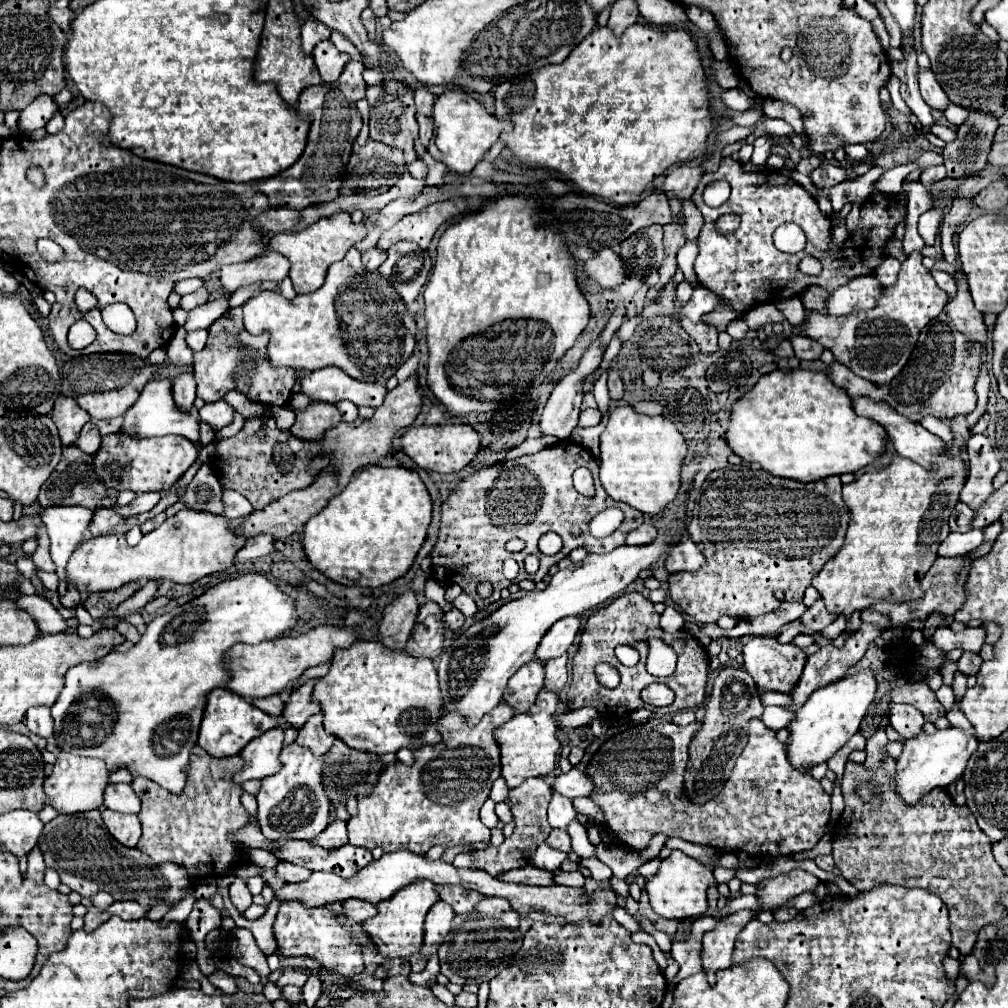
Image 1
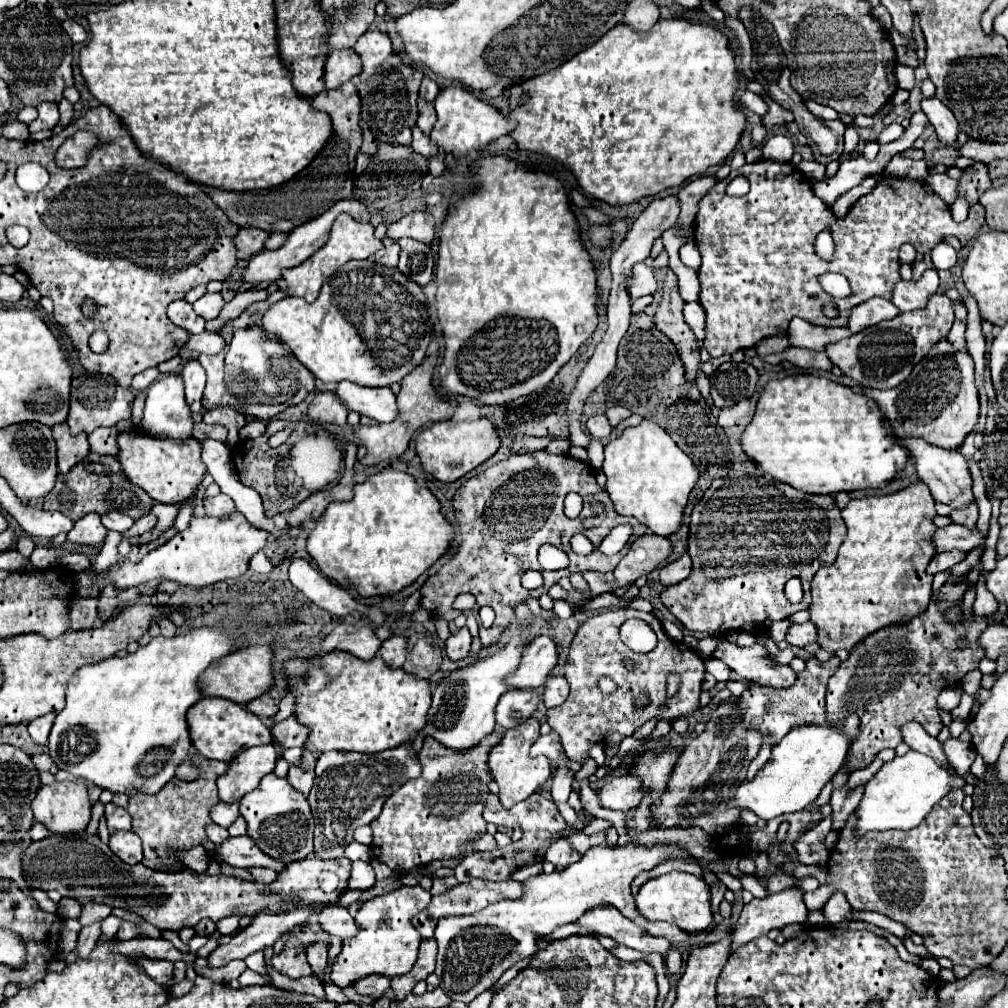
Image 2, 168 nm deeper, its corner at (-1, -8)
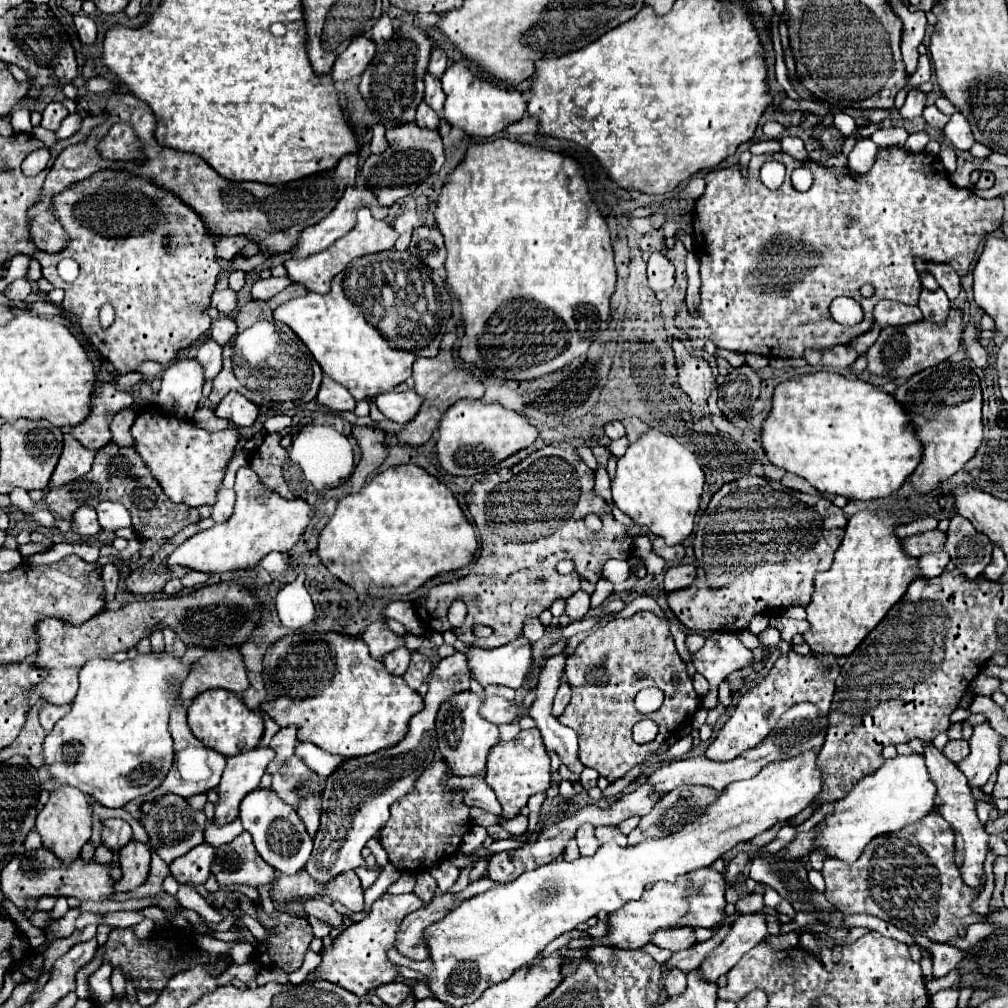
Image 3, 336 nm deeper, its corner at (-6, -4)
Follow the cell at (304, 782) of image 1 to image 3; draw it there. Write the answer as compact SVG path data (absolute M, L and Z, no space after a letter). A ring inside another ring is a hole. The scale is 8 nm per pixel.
M272 788L252 790L240 804L240 820L244 824L244 830L252 834L258 854L278 872L294 874L306 866L312 852L312 836L308 834L296 810L286 804Z

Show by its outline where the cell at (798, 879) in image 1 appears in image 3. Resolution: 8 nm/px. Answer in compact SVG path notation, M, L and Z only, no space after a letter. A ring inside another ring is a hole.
M764 912L738 916L724 942L702 962L702 974L708 980L718 980L724 976L750 948L754 948L754 944L758 944L758 940L768 936L766 920L768 914Z

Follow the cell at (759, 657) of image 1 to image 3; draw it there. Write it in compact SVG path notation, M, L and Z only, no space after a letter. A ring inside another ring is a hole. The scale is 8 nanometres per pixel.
M714 632L692 656L692 664L696 672L700 672L710 682L710 690L702 700L702 706L710 710L716 706L718 684L734 670L752 666L754 656L752 650L746 648L734 632Z

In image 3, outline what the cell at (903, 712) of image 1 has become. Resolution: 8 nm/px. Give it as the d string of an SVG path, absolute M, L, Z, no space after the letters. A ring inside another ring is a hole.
M926 742L924 746L924 758L926 758L926 766L930 772L930 778L938 784L938 800L934 810L938 814L942 814L942 818L946 818L956 834L956 864L962 872L962 880L968 886L978 886L982 880L982 864L986 858L986 850L988 850L988 834L984 830L984 824L980 824L978 816L976 816L976 808L974 808L974 796L970 792L968 780L966 776L962 776L960 768L950 762L942 750L938 750L932 742Z

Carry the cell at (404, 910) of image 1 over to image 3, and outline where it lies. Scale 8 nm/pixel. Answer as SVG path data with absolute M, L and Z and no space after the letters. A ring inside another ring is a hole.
M382 894L374 904L368 916L352 926L348 926L330 948L322 950L322 964L316 968L318 978L330 980L356 996L364 996L368 990L378 988L380 984L386 984L390 980L396 980L398 966L388 960L388 952L396 946L396 932L398 924L404 920L406 914L414 912L414 908L422 906L422 900L412 894Z

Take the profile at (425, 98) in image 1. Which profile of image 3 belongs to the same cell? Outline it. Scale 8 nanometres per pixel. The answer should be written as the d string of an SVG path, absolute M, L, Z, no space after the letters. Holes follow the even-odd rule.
M438 48L432 50L432 56L430 56L430 68L428 72L434 76L434 78L440 78L444 72L446 72L448 64L446 64L446 54Z

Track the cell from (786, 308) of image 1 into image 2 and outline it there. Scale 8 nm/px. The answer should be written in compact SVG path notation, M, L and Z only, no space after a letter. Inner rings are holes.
M793 318L789 324L789 344L803 346L813 350L825 350L827 344L847 338L851 332L849 328L823 328L813 326L801 318Z

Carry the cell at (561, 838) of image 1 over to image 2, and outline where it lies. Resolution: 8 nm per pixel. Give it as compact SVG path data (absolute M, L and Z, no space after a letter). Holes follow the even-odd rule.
M575 832L575 834L571 834L571 836L569 836L569 840L571 840L571 844L573 844L581 854L585 854L585 852L593 846L591 836L585 836L583 832Z

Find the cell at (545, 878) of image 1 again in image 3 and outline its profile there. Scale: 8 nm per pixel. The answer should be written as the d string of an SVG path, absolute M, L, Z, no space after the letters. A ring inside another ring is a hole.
M444 892L440 896L434 896L430 904L414 910L406 920L402 922L402 928L398 930L398 952L412 958L412 960L424 960L430 956L428 944L424 940L424 930L442 920L452 910L454 894Z

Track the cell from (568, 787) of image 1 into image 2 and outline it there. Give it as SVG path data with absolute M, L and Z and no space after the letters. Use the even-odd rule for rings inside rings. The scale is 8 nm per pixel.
M623 776L623 778L613 778L613 782L605 784L603 790L599 790L599 800L603 806L611 810L623 810L629 812L641 804L641 798L647 794L649 786L643 784L641 778L637 776Z

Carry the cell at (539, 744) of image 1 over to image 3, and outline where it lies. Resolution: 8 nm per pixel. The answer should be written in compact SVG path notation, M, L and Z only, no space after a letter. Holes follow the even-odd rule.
M536 728L520 730L514 744L500 742L488 754L486 766L486 782L494 788L500 804L502 804L502 818L514 818L522 806L526 806L528 798L536 792L544 792L550 786L550 756L542 744L540 732Z

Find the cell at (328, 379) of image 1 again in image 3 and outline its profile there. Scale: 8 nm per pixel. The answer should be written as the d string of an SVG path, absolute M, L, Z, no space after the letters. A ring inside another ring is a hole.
M408 390L408 392L380 392L376 396L370 398L372 404L378 406L378 410L392 422L398 422L398 424L406 424L414 418L414 414L418 412L420 404L422 404L422 398L414 392L414 390Z

